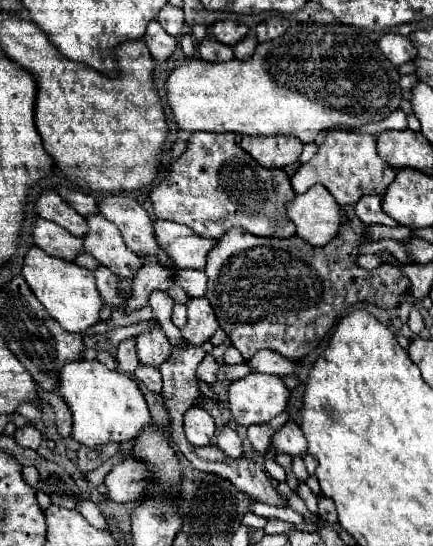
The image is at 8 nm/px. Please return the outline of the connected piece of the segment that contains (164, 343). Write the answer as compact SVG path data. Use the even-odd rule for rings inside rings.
M160 326L138 334L134 340L136 340L138 358L144 364L158 368L162 364L162 360L166 360L166 356L170 354L170 342Z

